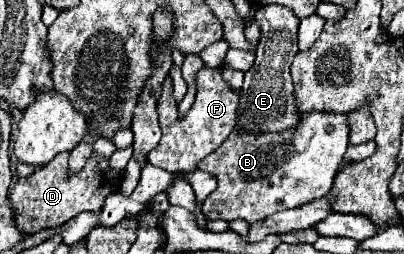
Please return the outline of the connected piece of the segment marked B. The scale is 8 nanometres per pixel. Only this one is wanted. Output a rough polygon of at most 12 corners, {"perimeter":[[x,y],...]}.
{"perimeter":[[347,114],[233,134],[197,166],[207,220],[255,224],[323,198]]}

